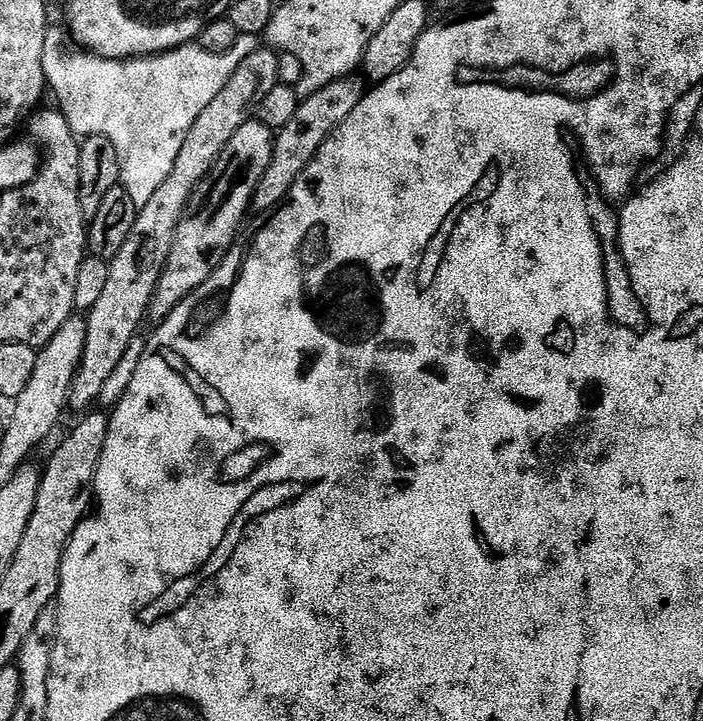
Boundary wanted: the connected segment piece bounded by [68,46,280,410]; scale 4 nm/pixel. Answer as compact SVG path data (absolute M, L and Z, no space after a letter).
M267 46L257 47L256 52L250 54L250 58L246 58L246 62L242 62L242 66L234 70L234 74L230 74L230 82L222 86L214 102L210 102L210 106L206 106L206 110L198 114L198 122L190 126L186 142L182 142L182 150L178 150L174 170L170 170L170 178L162 182L150 202L139 207L134 230L130 230L130 238L126 238L116 257L108 261L110 279L106 281L98 302L94 302L94 306L86 313L86 350L74 374L72 393L68 396L69 405L73 409L76 407L88 410L97 403L102 386L106 386L110 373L118 366L118 362L122 362L122 354L126 354L130 338L141 331L140 323L144 316L146 320L149 315L152 296L156 293L160 275L164 273L164 267L170 258L170 246L178 230L178 222L184 217L189 202L197 195L200 185L211 176L216 159L220 157L222 150L226 150L226 142L230 142L230 138L234 138L234 134L238 134L238 130L242 130L242 126L253 119L254 109L278 83L277 53Z

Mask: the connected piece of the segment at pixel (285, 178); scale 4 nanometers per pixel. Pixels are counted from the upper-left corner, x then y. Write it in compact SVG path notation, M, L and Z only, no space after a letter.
M349 74L342 80L330 82L314 94L304 96L294 118L290 118L288 125L275 133L270 166L258 186L256 197L252 199L252 208L255 211L271 213L277 204L287 200L288 192L294 182L298 182L302 170L306 170L306 166L312 164L314 157L320 155L320 148L328 141L328 135L336 131L338 125L352 113L354 106L358 106L358 102L362 102L366 84L363 79L360 81L355 80L356 78L355 75Z

